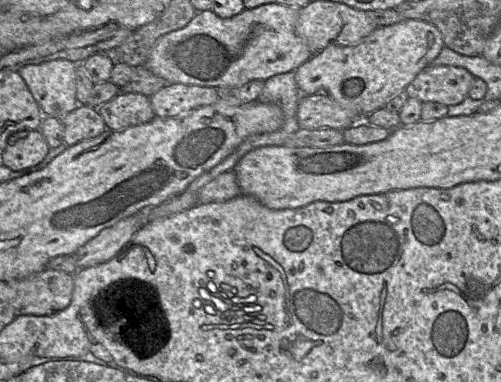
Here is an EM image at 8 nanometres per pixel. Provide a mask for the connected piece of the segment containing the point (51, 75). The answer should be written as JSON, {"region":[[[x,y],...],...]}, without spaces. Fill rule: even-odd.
{"region":[[[57,59],[21,68],[21,75],[44,116],[62,118],[78,106],[76,97],[77,65]]]}

